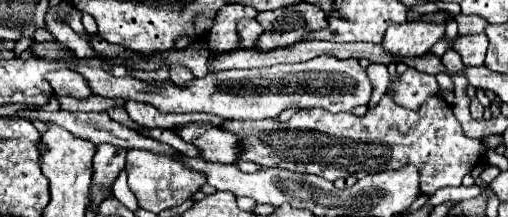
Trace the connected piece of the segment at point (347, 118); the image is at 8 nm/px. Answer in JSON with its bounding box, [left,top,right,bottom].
[222,94,486,194]

